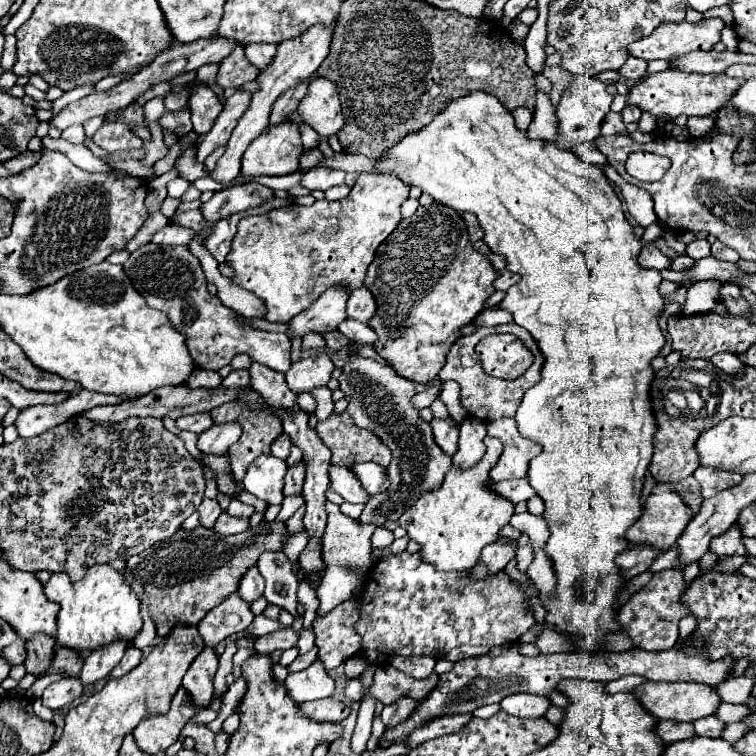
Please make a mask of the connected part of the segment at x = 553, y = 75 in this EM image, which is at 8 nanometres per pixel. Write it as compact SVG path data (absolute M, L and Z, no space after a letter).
M546 66L543 75L552 83L550 99L554 106L557 106L561 96L571 82L571 74L559 66Z

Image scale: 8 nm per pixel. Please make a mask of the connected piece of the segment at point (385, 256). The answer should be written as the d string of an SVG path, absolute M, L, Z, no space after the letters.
M439 202L419 206L417 212L411 218L403 218L379 246L365 278L365 286L379 302L379 314L371 320L371 328L379 336L379 342L373 344L373 348L393 364L399 376L407 380L429 382L437 378L445 364L449 346L459 338L459 328L473 322L485 300L495 292L495 278L497 272L491 260L467 244L467 226L459 212Z

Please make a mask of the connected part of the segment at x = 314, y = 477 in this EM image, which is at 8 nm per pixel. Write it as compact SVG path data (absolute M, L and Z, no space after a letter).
M299 414L299 418L291 418L291 422L283 422L283 430L291 436L293 444L301 448L301 452L305 456L305 466L307 466L307 476L305 476L305 486L303 486L303 500L305 500L303 524L305 524L307 532L311 534L311 540L309 540L307 548L299 556L299 566L301 566L299 580L307 580L307 570L319 570L319 562L323 562L319 550L321 550L321 536L323 536L325 522L327 522L327 510L325 510L327 498L325 498L325 492L329 488L327 466L329 466L329 460L331 460L331 450L323 444L323 440L317 436L315 430L309 430L307 420L309 418L303 418L303 414Z

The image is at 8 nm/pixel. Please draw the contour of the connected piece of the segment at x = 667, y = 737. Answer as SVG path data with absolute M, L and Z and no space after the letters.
M659 720L655 724L655 734L667 744L667 742L677 742L683 738L691 738L695 736L695 732L691 730L689 722L671 722L671 720Z

